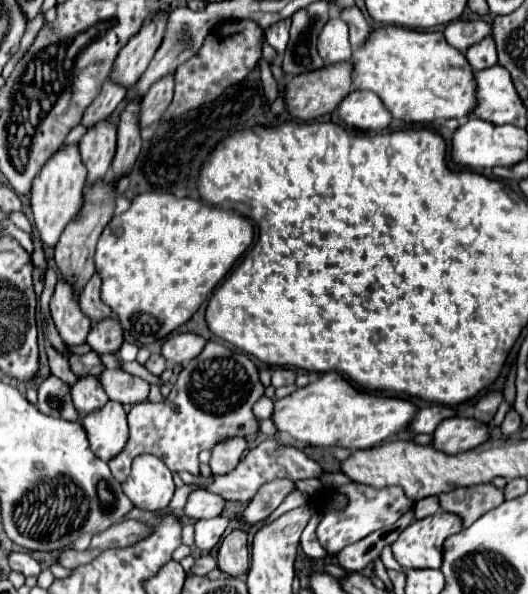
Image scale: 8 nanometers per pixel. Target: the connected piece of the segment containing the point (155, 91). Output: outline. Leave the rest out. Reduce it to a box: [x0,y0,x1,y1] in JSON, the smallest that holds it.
[138,76,174,128]

